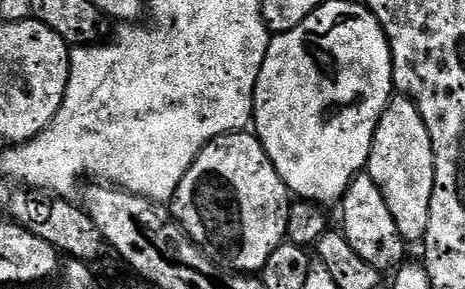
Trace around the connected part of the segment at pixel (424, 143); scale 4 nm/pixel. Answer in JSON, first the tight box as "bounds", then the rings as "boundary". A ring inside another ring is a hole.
{"bounds":[368,94,434,241],"boundary":[[[401,94],[395,95],[382,111],[374,131],[368,174],[376,182],[380,194],[384,194],[384,202],[388,202],[388,210],[402,239],[425,241],[434,189],[432,138],[428,126],[424,126],[424,118],[420,118],[420,110]]]}

